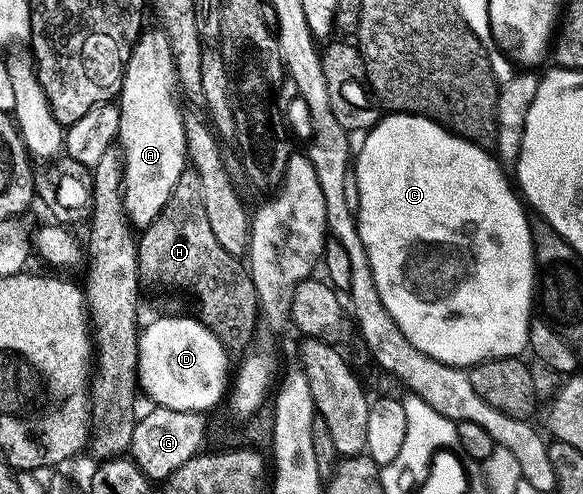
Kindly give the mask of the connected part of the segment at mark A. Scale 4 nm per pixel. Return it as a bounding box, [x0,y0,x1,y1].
[118,30,190,230]

